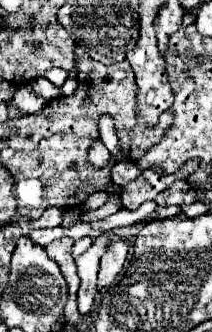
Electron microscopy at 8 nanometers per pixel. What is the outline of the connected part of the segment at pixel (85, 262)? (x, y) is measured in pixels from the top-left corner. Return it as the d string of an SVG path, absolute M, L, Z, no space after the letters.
M103 233L99 239L93 241L93 245L87 249L87 253L75 257L77 263L77 275L81 279L81 287L77 293L77 303L79 303L79 313L87 315L93 305L93 297L97 291L97 271L101 255L107 251L107 245L111 241L111 233Z

